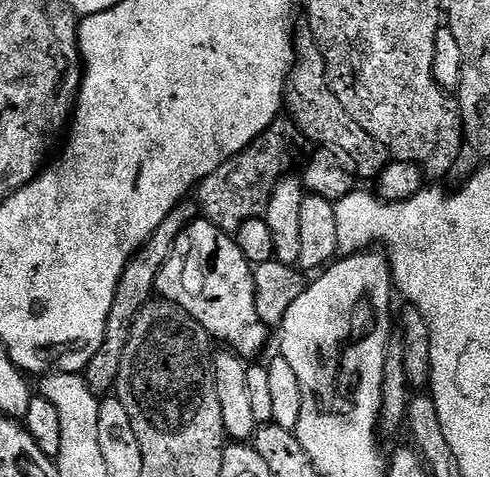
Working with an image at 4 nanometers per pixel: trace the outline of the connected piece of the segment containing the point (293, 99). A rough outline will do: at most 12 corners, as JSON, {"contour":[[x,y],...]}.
{"contour":[[312,31],[294,34],[283,109],[303,137],[376,180],[386,151],[328,82]]}

